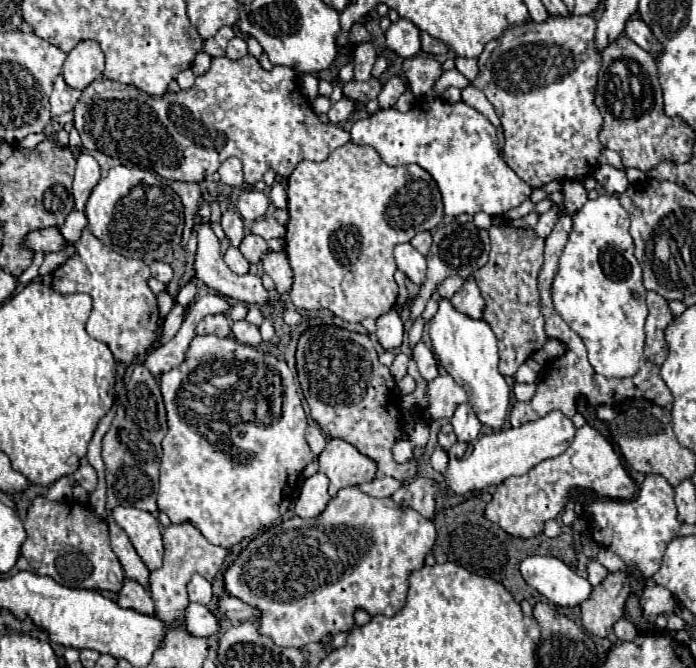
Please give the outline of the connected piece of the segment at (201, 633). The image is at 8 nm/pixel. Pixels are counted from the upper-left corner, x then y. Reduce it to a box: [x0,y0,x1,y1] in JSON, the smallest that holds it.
[185,602,219,638]

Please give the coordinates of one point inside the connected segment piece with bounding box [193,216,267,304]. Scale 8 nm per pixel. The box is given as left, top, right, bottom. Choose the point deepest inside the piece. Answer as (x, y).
(210, 269)

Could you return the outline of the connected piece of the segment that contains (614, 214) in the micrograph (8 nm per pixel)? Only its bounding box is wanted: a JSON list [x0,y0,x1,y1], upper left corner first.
[551,194,645,378]

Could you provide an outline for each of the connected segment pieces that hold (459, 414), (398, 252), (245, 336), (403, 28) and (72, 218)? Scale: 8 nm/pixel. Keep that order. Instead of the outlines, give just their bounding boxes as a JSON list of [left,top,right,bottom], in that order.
[[451,404,481,442],[393,244,427,284],[231,320,263,346],[385,18,421,58],[61,210,87,244]]

